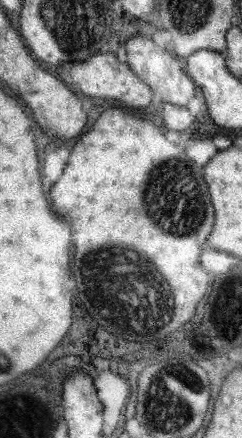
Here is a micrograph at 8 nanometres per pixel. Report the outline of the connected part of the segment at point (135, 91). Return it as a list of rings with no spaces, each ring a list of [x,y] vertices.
[[[108,52],[95,54],[82,62],[78,62],[78,64],[74,64],[70,74],[72,74],[72,80],[78,84],[78,88],[86,96],[94,96],[100,100],[105,97],[122,100],[122,102],[136,106],[136,108],[152,106],[152,88],[131,69],[128,63],[118,62],[118,58],[114,54],[108,54]]]

